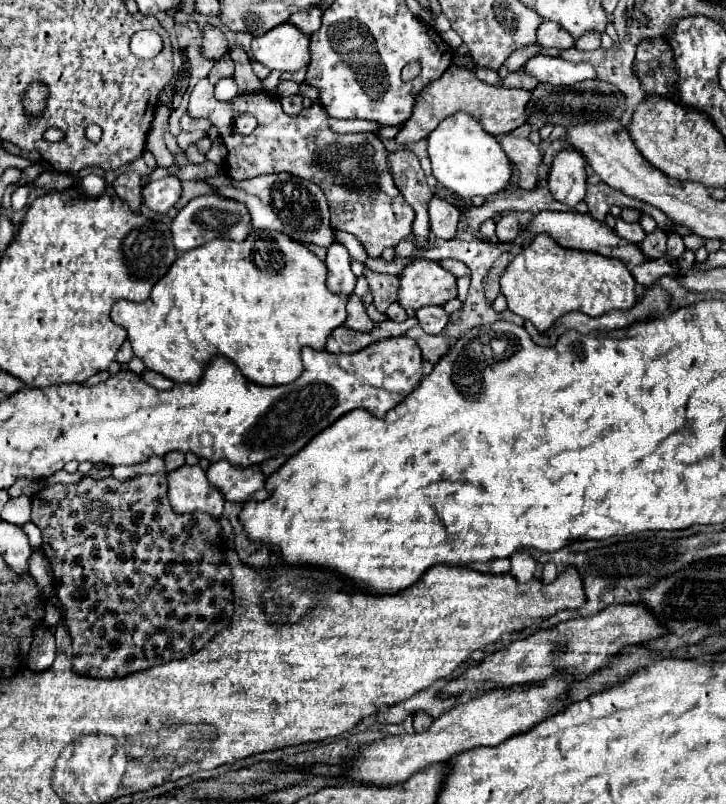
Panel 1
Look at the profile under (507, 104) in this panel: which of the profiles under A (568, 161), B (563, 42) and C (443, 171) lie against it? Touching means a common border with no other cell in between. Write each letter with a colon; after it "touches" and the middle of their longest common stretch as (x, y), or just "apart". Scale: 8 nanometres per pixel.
A: apart
B: apart
C: touches (468, 115)

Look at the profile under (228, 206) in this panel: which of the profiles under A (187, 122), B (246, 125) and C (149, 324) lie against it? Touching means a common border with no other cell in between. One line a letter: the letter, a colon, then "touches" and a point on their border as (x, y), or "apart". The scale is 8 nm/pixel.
A: apart
B: apart
C: touches (215, 239)

